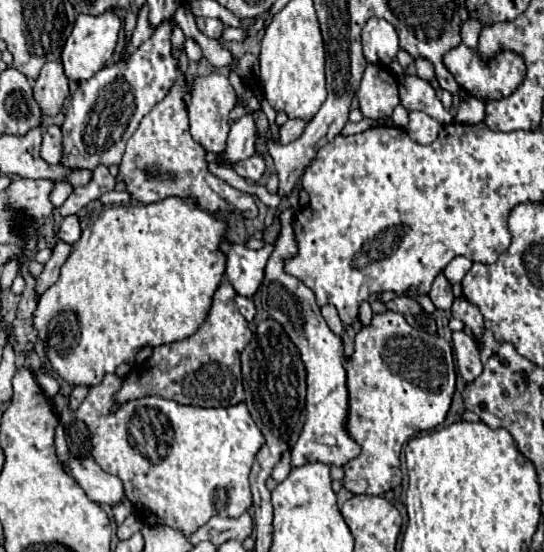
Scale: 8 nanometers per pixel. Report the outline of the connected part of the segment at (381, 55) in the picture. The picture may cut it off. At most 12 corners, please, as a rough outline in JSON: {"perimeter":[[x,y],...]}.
{"perimeter":[[378,17],[362,29],[364,57],[386,67],[398,53],[396,29]]}

